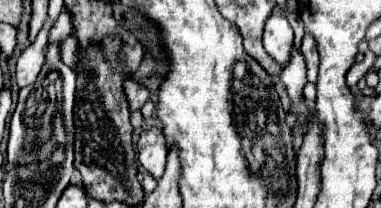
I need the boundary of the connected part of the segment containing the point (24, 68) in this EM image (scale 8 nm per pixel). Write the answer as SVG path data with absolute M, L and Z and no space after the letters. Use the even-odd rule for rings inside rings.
M46 21L44 23L44 29L36 35L36 39L32 41L32 45L28 49L22 51L22 55L18 57L18 63L16 63L16 83L18 87L26 87L26 85L32 85L44 65L44 45L48 41L48 29L50 29L50 23Z

